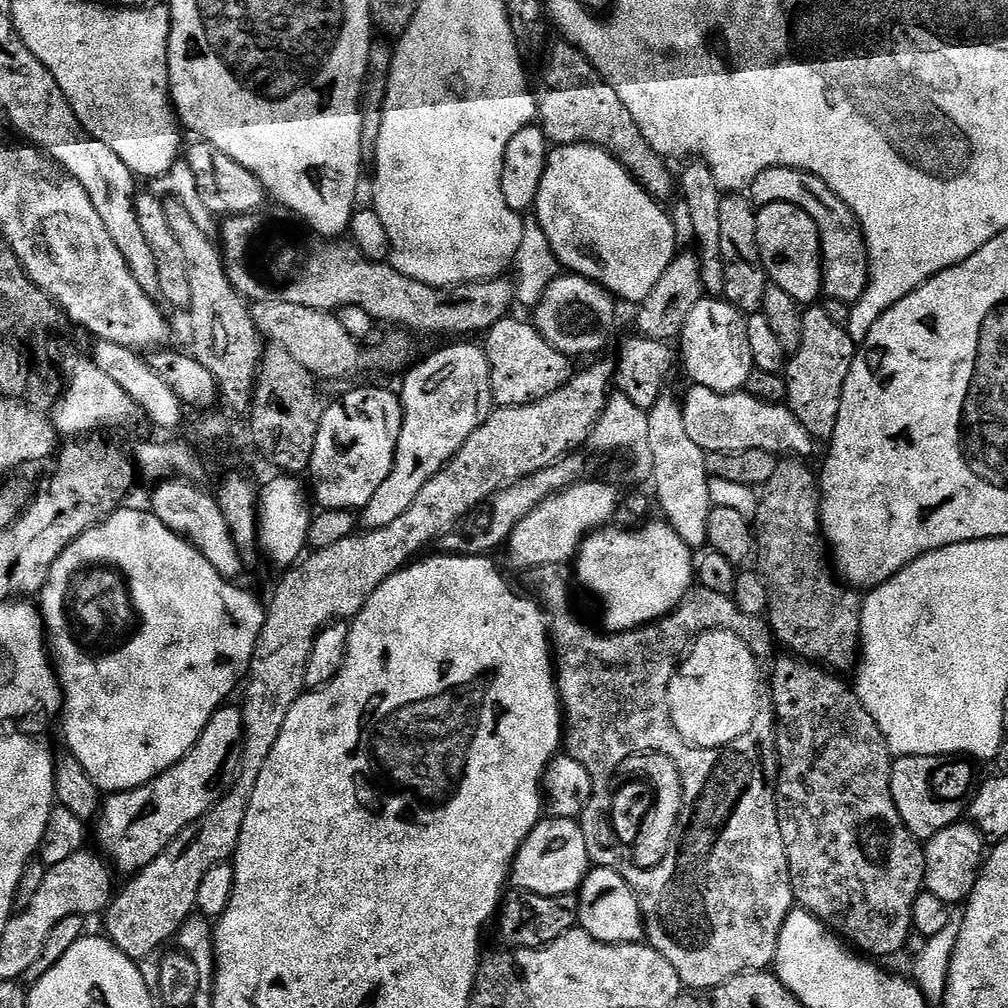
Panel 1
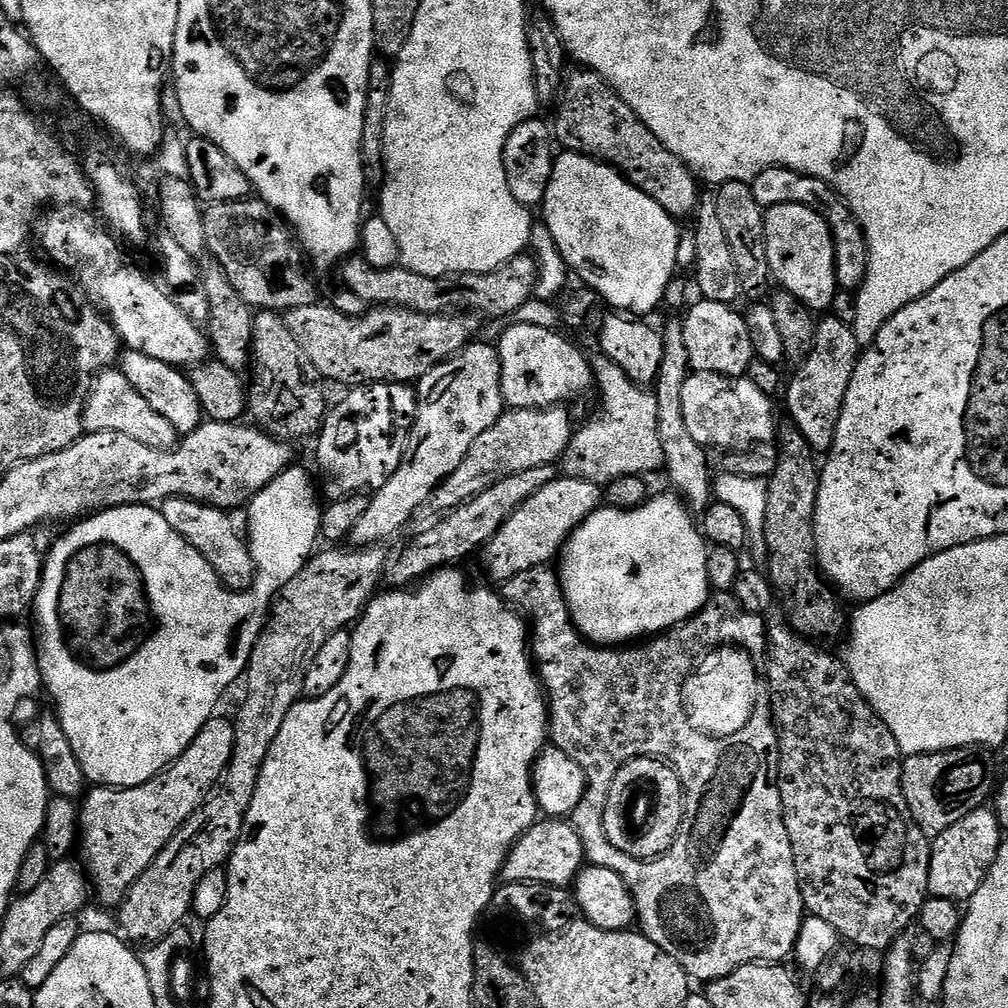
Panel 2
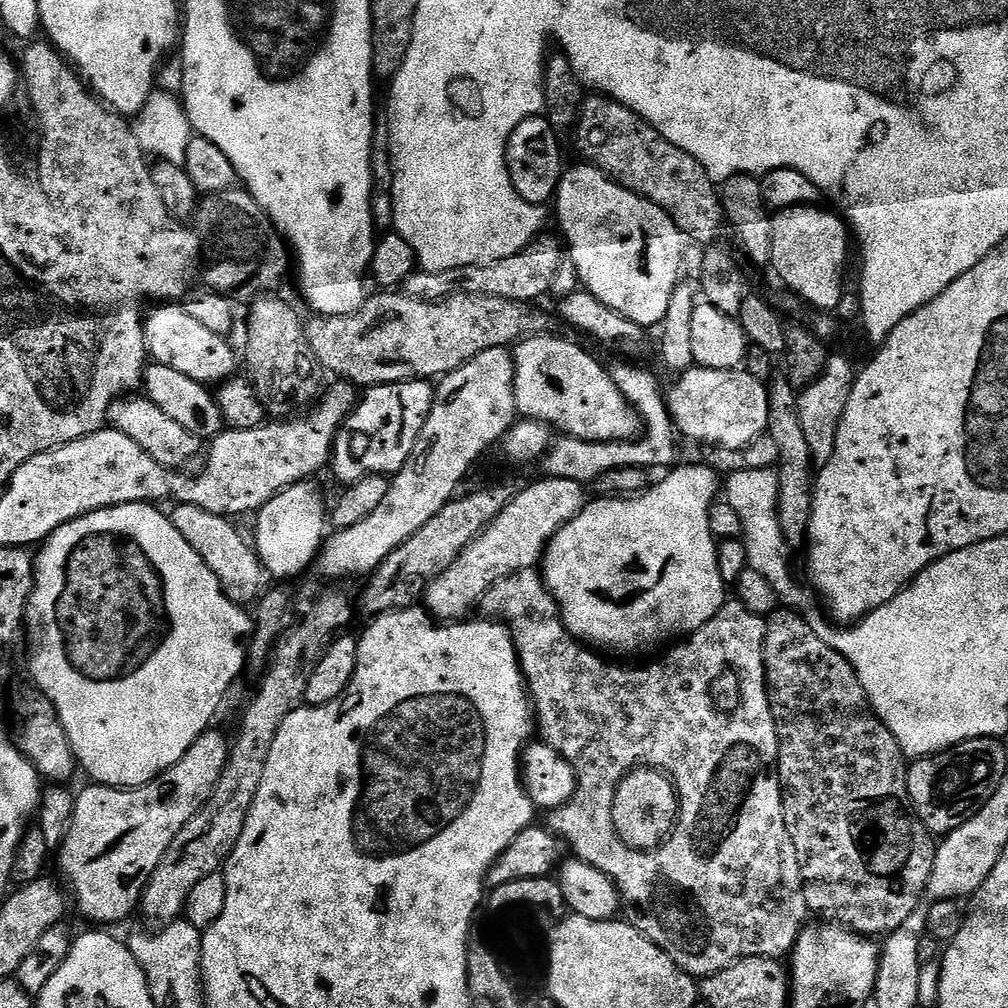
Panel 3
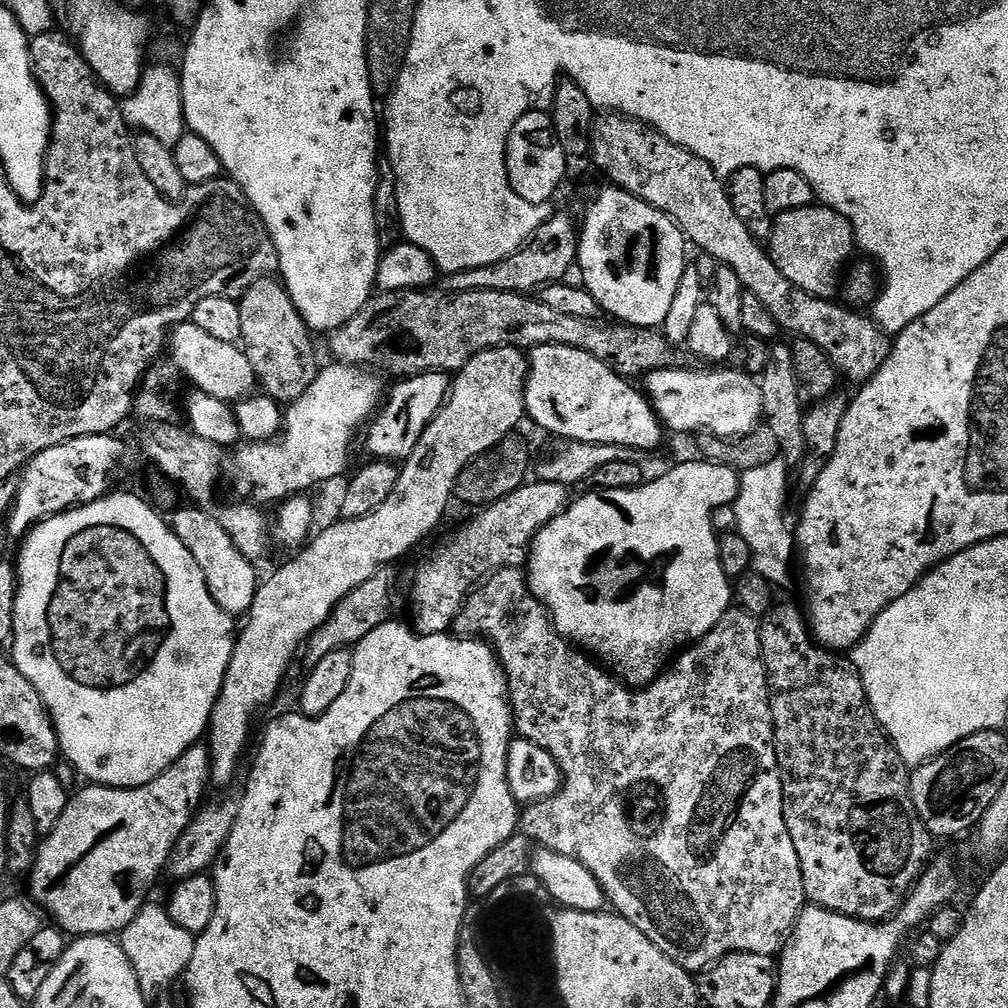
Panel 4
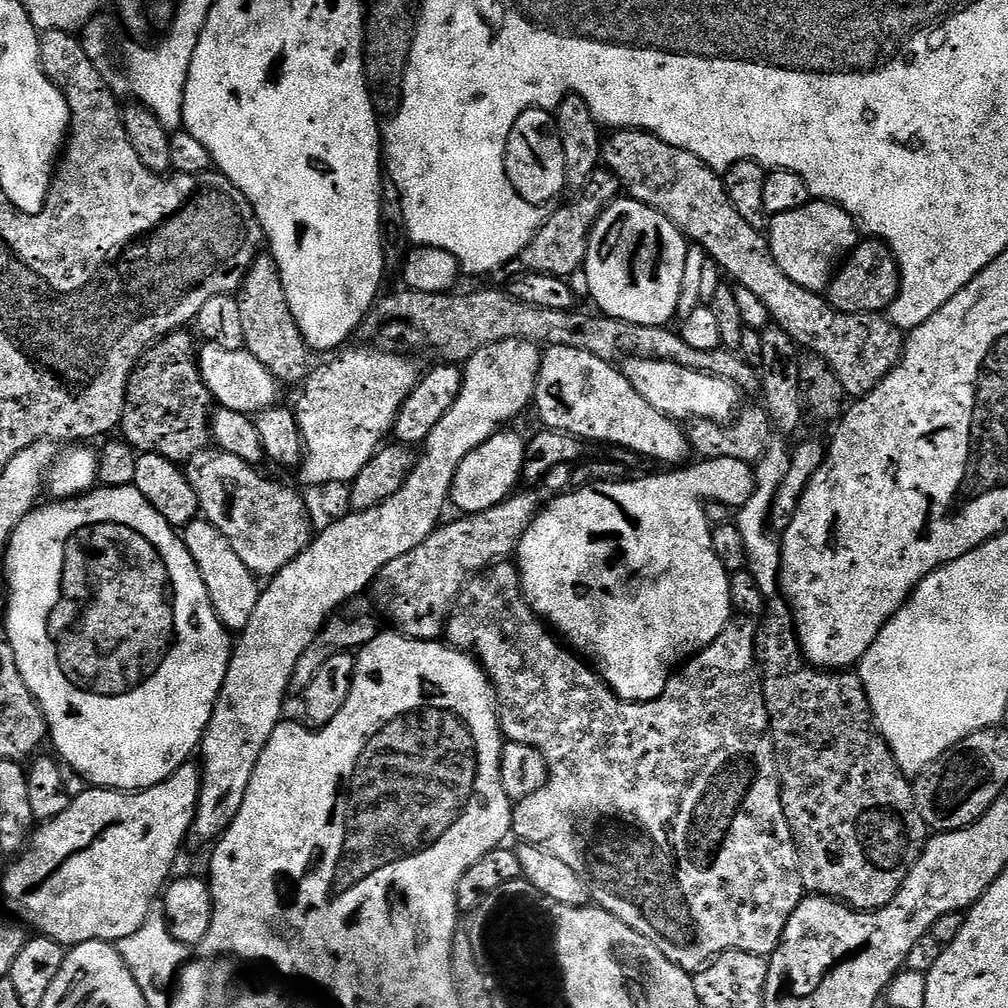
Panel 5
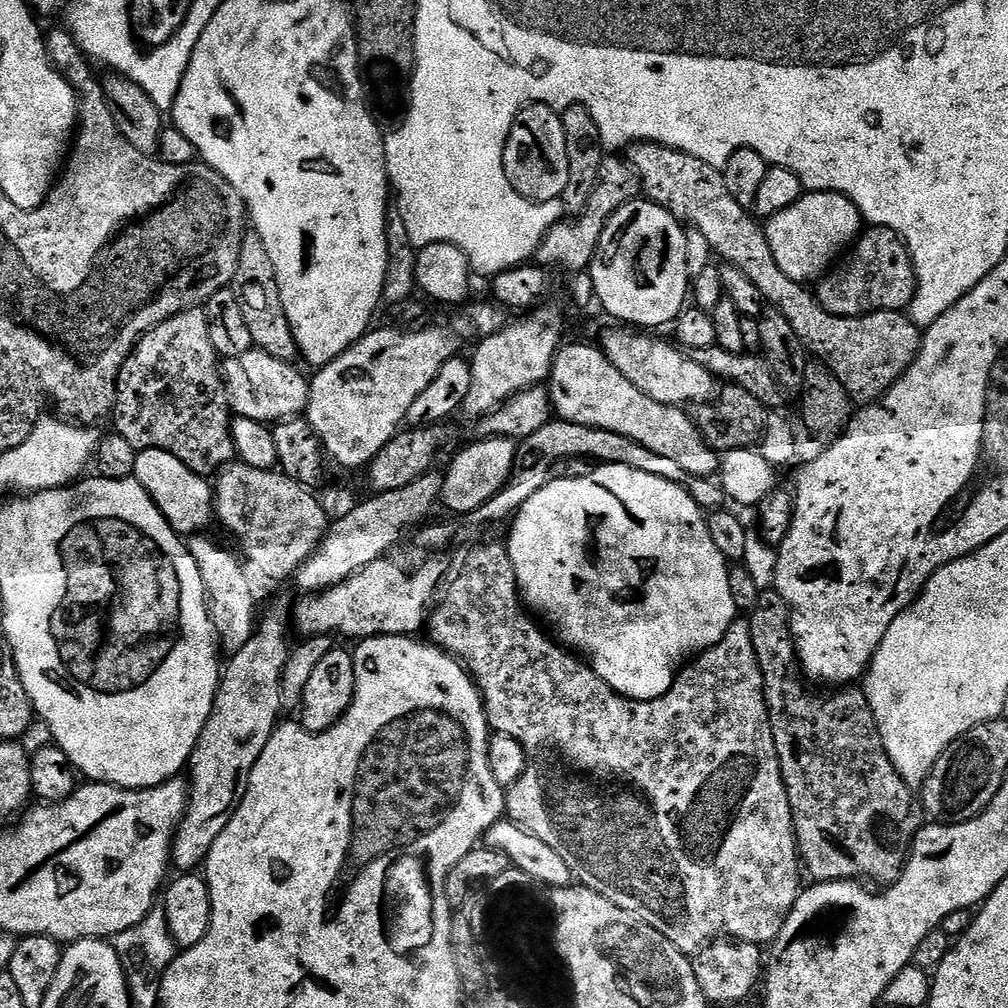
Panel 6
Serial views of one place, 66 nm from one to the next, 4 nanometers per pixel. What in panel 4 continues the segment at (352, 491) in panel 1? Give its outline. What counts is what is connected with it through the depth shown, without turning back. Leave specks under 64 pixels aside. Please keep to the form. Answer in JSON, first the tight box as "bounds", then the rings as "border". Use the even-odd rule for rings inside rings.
{"bounds":[364,372,450,462],"border":[[[423,372],[417,376],[409,376],[401,379],[399,382],[393,383],[390,391],[387,393],[386,399],[381,403],[377,413],[368,421],[366,425],[366,433],[364,444],[368,447],[369,457],[377,460],[391,460],[393,462],[403,462],[414,450],[414,446],[418,446],[418,438],[422,438],[422,434],[426,430],[426,426],[430,426],[430,422],[440,409],[444,406],[444,401],[450,395],[450,376],[446,372]]]}

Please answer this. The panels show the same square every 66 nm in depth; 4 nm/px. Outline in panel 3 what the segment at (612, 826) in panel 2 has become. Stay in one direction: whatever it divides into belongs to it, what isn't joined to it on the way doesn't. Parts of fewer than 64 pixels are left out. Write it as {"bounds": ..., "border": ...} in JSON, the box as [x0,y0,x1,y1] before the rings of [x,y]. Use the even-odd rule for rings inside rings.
{"bounds":[612,767,679,851],"border":[[[637,767],[616,787],[612,821],[616,833],[629,848],[651,851],[671,835],[679,817],[679,797],[671,779],[659,769]]]}

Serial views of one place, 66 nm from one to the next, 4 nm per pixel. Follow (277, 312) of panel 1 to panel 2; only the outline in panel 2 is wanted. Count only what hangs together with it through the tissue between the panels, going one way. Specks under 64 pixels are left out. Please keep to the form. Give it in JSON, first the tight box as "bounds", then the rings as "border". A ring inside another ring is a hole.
{"bounds":[283,302,482,386],"border":[[[317,302],[291,308],[283,313],[284,324],[298,338],[298,346],[302,346],[321,378],[347,386],[418,382],[434,366],[460,355],[463,348],[477,339],[476,331],[482,323],[476,314],[427,316],[391,306],[372,306],[365,316],[354,316],[329,304]]]}

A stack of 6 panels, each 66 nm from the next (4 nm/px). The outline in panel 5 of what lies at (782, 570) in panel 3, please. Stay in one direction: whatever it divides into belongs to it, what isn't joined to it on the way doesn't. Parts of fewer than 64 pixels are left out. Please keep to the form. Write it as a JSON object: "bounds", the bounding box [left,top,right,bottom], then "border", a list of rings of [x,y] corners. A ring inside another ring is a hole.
{"bounds":[735,439,792,589],"border":[[[773,439],[763,458],[758,460],[753,469],[755,478],[755,489],[747,502],[739,507],[736,514],[735,523],[738,525],[742,538],[745,539],[747,566],[746,570],[753,574],[758,586],[769,589],[774,582],[775,576],[779,575],[781,566],[781,550],[779,539],[771,532],[768,527],[769,510],[772,508],[774,494],[777,493],[778,486],[781,485],[782,478],[786,476],[792,461],[791,449],[785,445],[783,439]]]}

